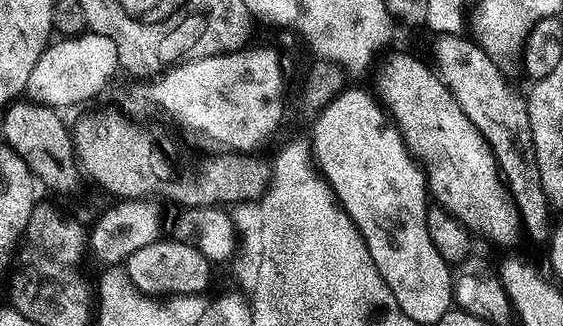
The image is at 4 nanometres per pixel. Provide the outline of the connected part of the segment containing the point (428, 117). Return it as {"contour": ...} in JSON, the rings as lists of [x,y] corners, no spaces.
{"contour":[[[408,54],[394,55],[380,78],[379,101],[400,129],[408,151],[420,163],[428,179],[429,195],[469,231],[481,230],[486,237],[504,242],[514,237],[516,230],[518,234],[520,217],[500,177],[494,152],[443,82],[429,70]]]}

